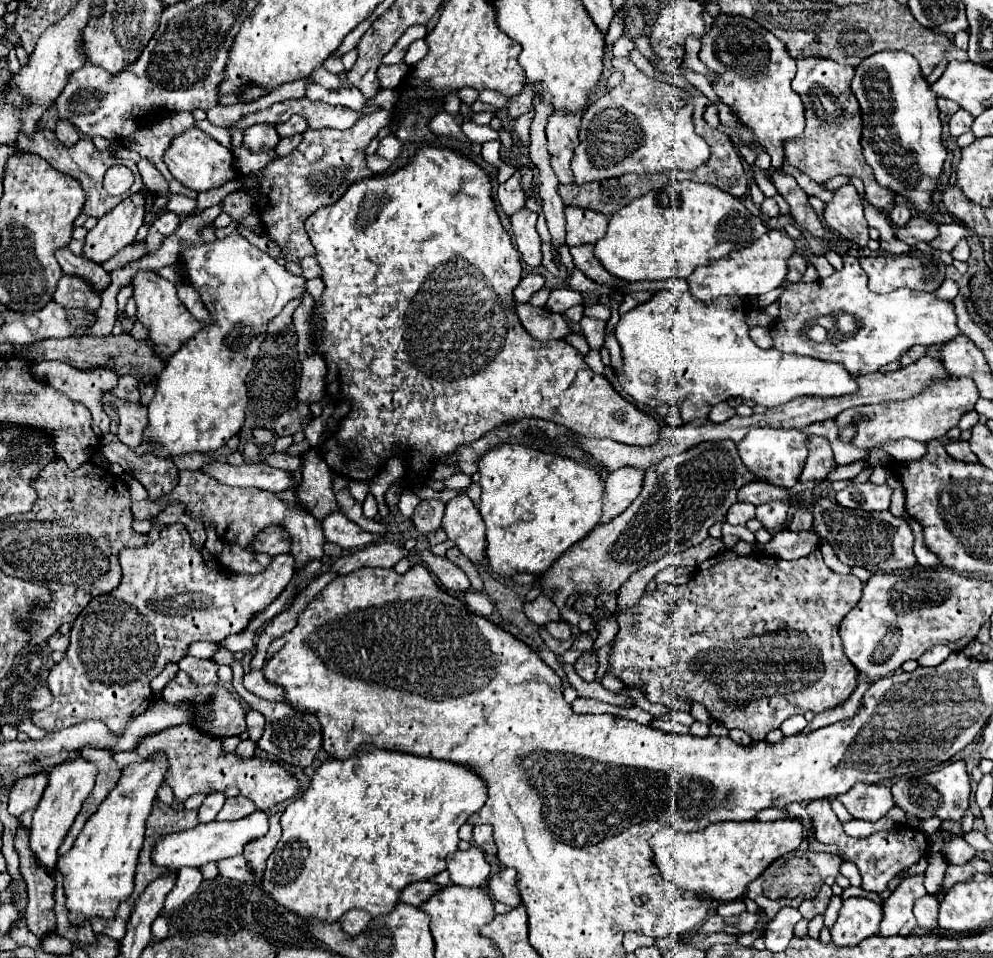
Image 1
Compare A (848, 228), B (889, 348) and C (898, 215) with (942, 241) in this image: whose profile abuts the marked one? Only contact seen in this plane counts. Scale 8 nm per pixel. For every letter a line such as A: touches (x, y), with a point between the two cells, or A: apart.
A: apart
B: apart
C: apart

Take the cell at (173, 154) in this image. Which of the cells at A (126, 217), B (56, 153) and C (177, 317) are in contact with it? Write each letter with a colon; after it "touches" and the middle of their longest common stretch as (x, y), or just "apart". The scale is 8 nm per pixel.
A: apart
B: apart
C: apart

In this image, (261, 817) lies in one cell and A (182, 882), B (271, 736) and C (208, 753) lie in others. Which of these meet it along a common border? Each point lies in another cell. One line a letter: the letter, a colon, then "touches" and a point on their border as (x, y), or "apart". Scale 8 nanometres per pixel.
A: touches (188, 867)
B: apart
C: touches (264, 809)

